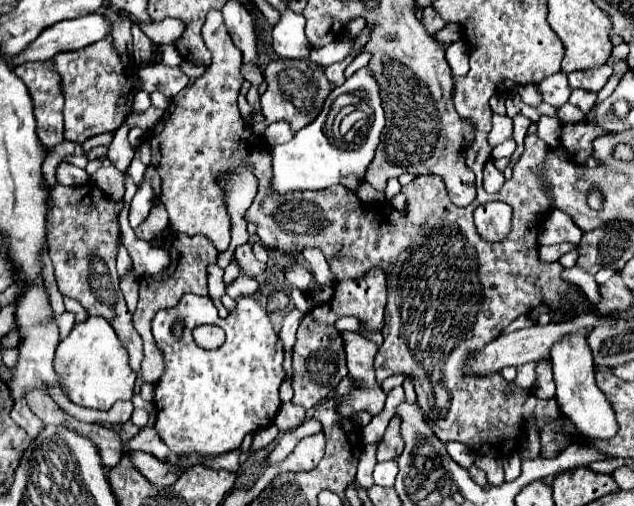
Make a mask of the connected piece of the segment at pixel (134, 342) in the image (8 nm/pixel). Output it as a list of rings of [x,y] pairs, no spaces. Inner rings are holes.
[[[86,182],[82,186],[54,186],[54,208],[50,208],[52,228],[50,228],[50,260],[54,264],[54,274],[58,290],[74,300],[78,300],[88,314],[106,316],[130,354],[130,368],[140,370],[144,350],[142,338],[132,326],[132,314],[122,298],[120,280],[116,274],[116,254],[118,254],[118,216],[124,208],[124,200],[114,202],[96,184]]]

